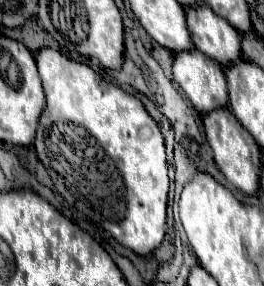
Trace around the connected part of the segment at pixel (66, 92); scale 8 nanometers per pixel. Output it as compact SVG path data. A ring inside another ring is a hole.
M42 47L36 53L36 65L46 93L46 107L42 111L46 121L38 123L34 147L48 169L56 191L80 213L102 225L102 229L120 245L142 257L152 255L166 235L166 201L170 187L164 137L156 121L146 113L144 105L136 97L104 81L88 65L72 61L50 47Z

